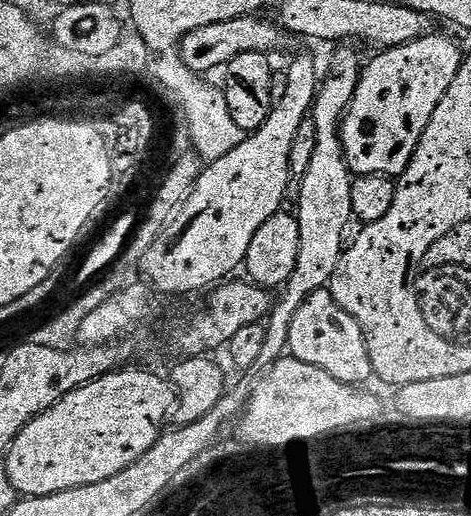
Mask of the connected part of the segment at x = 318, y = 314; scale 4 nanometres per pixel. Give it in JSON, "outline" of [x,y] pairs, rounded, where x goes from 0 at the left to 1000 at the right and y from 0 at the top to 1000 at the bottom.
{"outline":[[[701,560],[665,566],[665,574],[639,589],[614,643],[609,674],[616,692],[648,698],[648,705],[665,705],[665,713],[684,713],[688,721],[699,721],[699,729],[724,736],[724,744],[762,752],[790,738],[796,715],[786,698],[775,643],[766,643],[766,628],[758,628],[758,620],[749,620],[749,612],[741,612],[715,581],[707,581]]]}

